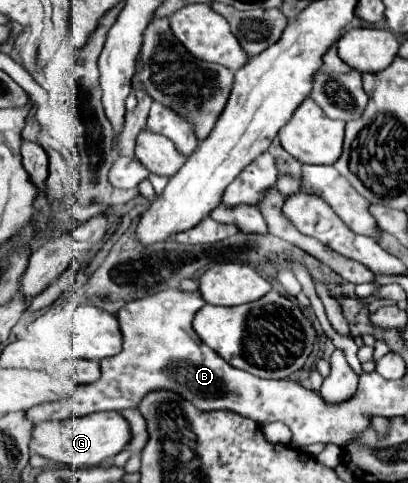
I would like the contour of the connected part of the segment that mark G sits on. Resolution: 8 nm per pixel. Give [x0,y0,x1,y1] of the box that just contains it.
[30,411,128,467]

